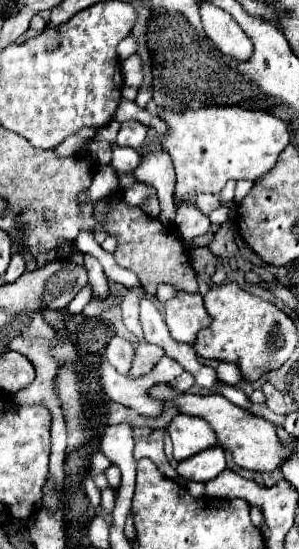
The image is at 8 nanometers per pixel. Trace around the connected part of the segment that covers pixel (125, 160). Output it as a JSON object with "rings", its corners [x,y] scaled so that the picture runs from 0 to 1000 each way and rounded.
{"rings":[[[381,268],[375,301],[388,308],[388,319],[441,315],[455,308],[462,293],[468,293],[468,282],[462,282],[455,271],[435,271],[435,268]]]}

